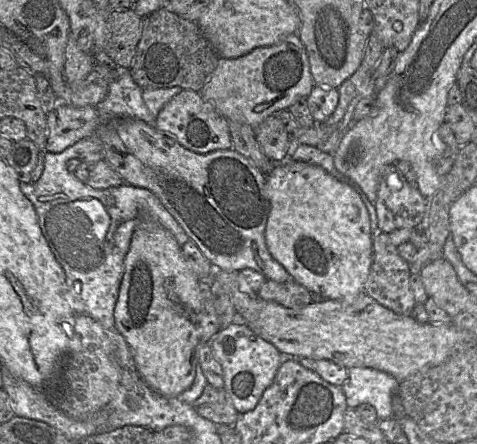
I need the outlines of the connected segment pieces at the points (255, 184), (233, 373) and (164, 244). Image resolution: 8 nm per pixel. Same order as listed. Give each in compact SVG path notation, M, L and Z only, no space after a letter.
M133 118L104 126L100 137L105 145L104 160L124 180L123 184L154 193L210 261L212 272L250 268L268 280L293 280L266 246L265 228L269 217L267 179L245 156L234 149L206 154L193 152L170 134Z
M242 319L220 329L211 339L211 347L222 366L224 389L230 395L235 409L240 414L253 410L277 374L281 365L281 353Z
M142 220L125 256L114 321L142 379L166 397L178 397L195 379L201 312L198 281L174 236L157 222Z

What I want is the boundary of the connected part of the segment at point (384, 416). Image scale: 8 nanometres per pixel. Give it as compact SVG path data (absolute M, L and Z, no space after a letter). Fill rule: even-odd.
M351 367L341 387L348 407L371 404L376 409L378 420L387 420L393 417L392 402L398 384L399 381L386 372L367 367Z

